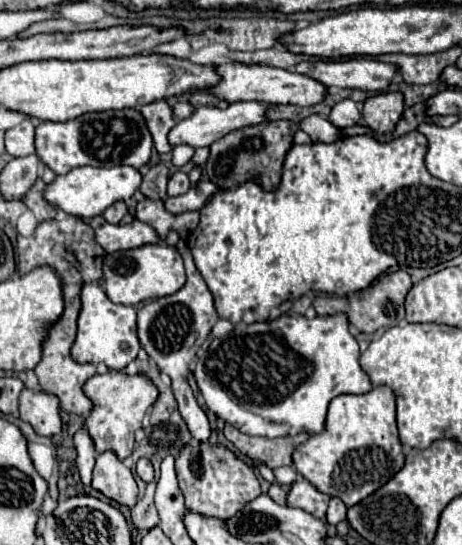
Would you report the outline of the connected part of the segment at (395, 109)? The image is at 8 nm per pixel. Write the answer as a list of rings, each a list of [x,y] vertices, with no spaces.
[[[387,91],[369,97],[363,103],[363,121],[375,133],[391,133],[403,113],[403,95],[399,91]]]

